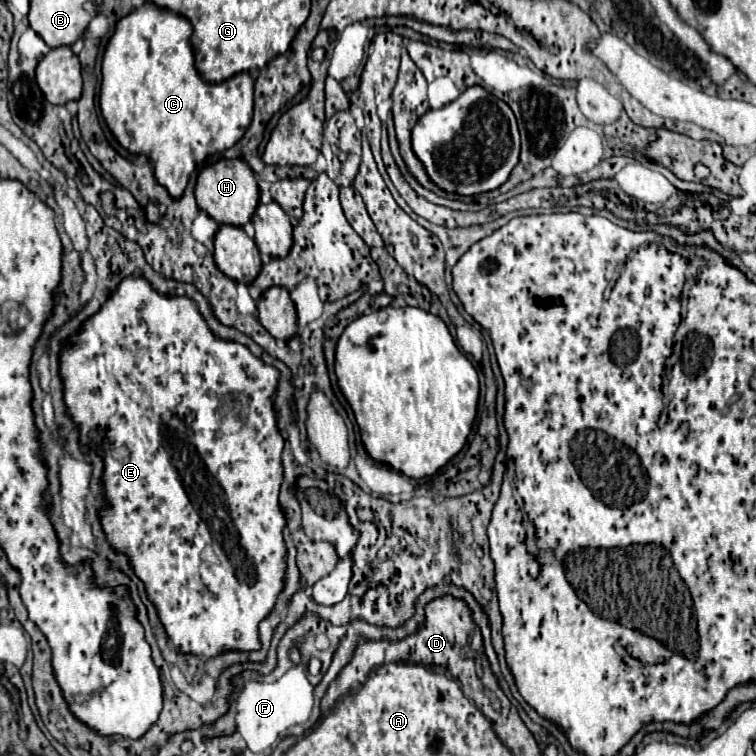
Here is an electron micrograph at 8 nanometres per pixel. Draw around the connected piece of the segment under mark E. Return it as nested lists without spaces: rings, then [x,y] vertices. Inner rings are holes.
[[[140,276],[124,278],[120,286],[114,290],[114,294],[108,298],[108,302],[100,308],[100,312],[94,314],[84,324],[84,330],[72,336],[70,342],[72,346],[64,346],[60,356],[64,400],[70,408],[74,422],[80,426],[80,436],[88,436],[90,444],[104,456],[104,486],[106,486],[106,502],[110,506],[104,508],[100,516],[102,516],[102,528],[108,534],[110,544],[116,550],[126,552],[130,556],[132,566],[138,578],[146,584],[146,592],[150,594],[150,600],[158,608],[158,616],[170,636],[170,642],[174,642],[176,648],[202,658],[216,656],[222,650],[258,650],[260,648],[258,622],[266,618],[274,608],[276,594],[284,586],[282,576],[286,566],[284,564],[286,546],[282,540],[282,528],[286,526],[286,516],[282,514],[278,504],[278,492],[282,484],[280,454],[284,448],[284,438],[278,432],[276,412],[272,408],[272,396],[278,384],[278,370],[266,366],[260,358],[252,356],[252,352],[246,346],[238,342],[218,340],[210,332],[196,304],[190,298],[162,296]],[[224,540],[236,540],[236,546],[232,546],[232,550],[226,550],[230,546],[222,544]],[[208,544],[216,554],[214,562],[208,562],[202,556]]]

